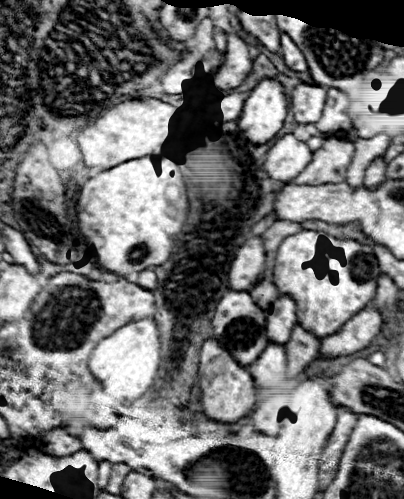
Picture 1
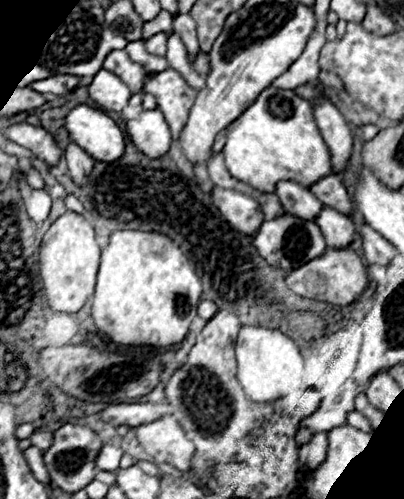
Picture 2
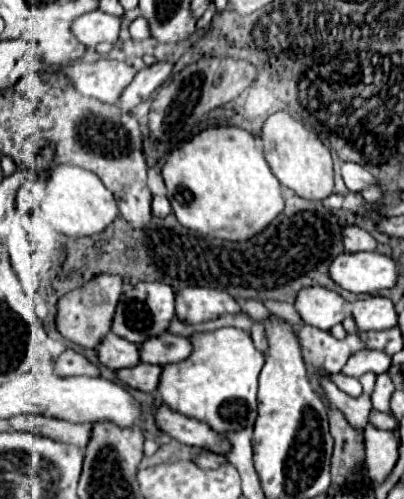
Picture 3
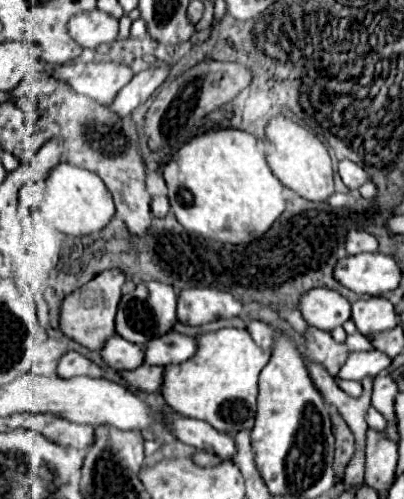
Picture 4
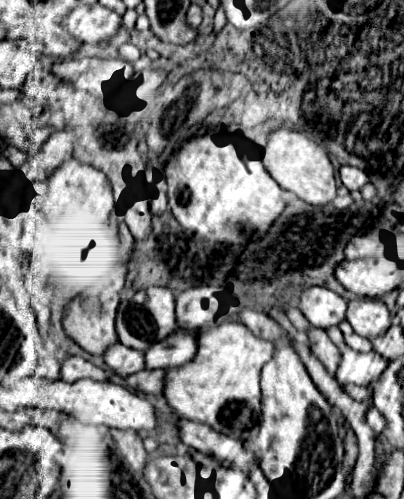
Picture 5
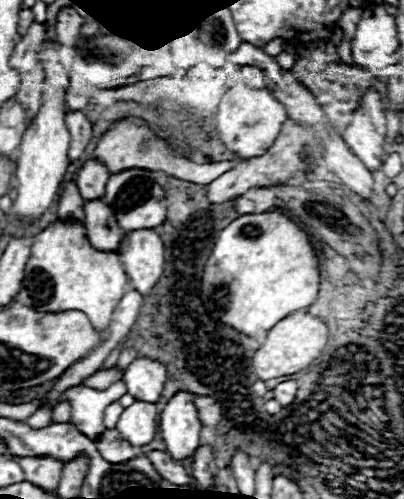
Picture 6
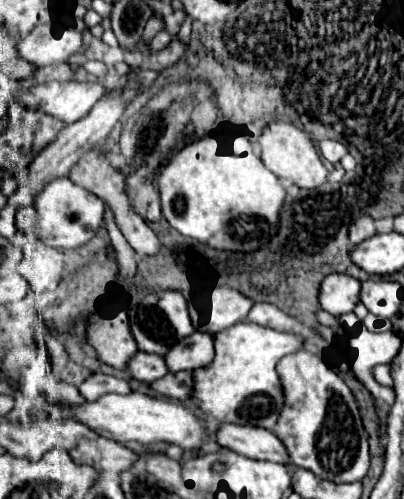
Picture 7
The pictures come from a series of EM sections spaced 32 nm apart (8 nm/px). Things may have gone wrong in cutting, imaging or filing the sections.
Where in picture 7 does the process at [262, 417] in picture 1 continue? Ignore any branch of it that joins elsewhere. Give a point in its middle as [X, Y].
[94, 388]

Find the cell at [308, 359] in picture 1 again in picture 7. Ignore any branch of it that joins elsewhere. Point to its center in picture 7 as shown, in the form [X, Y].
[178, 386]

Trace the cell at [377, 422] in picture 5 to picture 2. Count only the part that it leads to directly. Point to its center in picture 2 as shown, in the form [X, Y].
[168, 1]

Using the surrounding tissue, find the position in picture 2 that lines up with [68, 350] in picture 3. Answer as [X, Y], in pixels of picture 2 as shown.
[369, 258]

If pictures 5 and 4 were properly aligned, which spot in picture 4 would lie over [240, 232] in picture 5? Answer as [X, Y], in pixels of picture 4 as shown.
[244, 235]

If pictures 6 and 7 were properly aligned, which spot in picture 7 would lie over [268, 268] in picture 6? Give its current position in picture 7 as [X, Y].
[214, 182]

